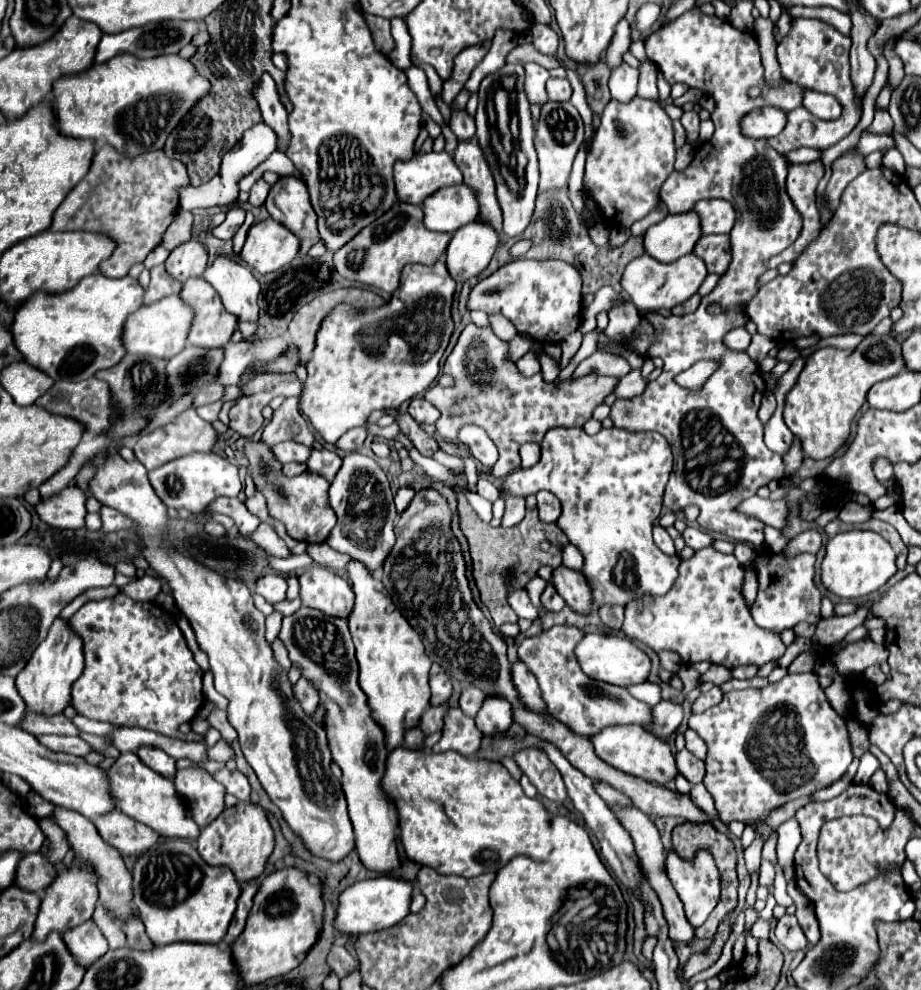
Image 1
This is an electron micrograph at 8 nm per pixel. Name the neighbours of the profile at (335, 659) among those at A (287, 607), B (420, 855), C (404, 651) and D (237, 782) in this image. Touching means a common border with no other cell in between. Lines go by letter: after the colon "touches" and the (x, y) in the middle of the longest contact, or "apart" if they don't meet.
A: touches (292, 613)
B: touches (391, 796)
C: touches (363, 690)
D: apart

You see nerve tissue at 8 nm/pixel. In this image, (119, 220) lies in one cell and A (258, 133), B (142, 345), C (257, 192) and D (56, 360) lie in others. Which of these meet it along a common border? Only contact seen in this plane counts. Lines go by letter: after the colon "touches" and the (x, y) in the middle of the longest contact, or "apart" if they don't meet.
A: touches (179, 196)
B: apart
C: apart
D: touches (111, 276)

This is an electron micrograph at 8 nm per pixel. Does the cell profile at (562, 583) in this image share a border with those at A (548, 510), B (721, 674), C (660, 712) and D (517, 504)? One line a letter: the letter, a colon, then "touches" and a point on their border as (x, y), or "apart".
A: apart
B: apart
C: apart
D: apart

